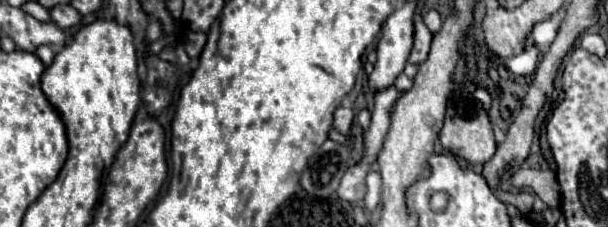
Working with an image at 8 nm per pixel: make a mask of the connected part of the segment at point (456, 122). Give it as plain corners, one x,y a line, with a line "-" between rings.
457,90
449,98
447,118
445,118
445,126
441,130
441,144
447,152
451,152
453,156
465,158
473,166
485,164
495,154
495,138
493,138
493,130
491,130
487,112
483,110
481,102
473,98
471,92

